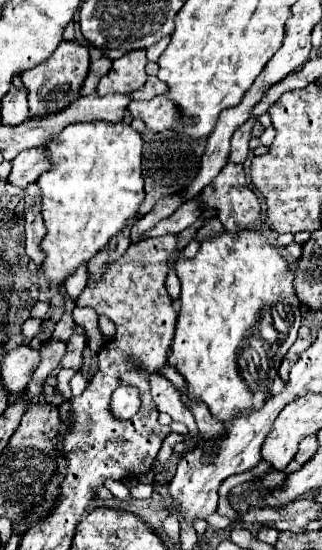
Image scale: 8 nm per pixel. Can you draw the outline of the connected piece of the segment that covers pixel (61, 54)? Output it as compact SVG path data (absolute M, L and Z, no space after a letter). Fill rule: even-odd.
M60 41L58 49L40 65L26 69L22 73L22 83L28 89L28 105L30 105L30 115L42 117L42 113L58 113L58 109L64 109L72 101L80 97L80 85L86 79L90 67L90 55L88 47L80 45L78 41Z

